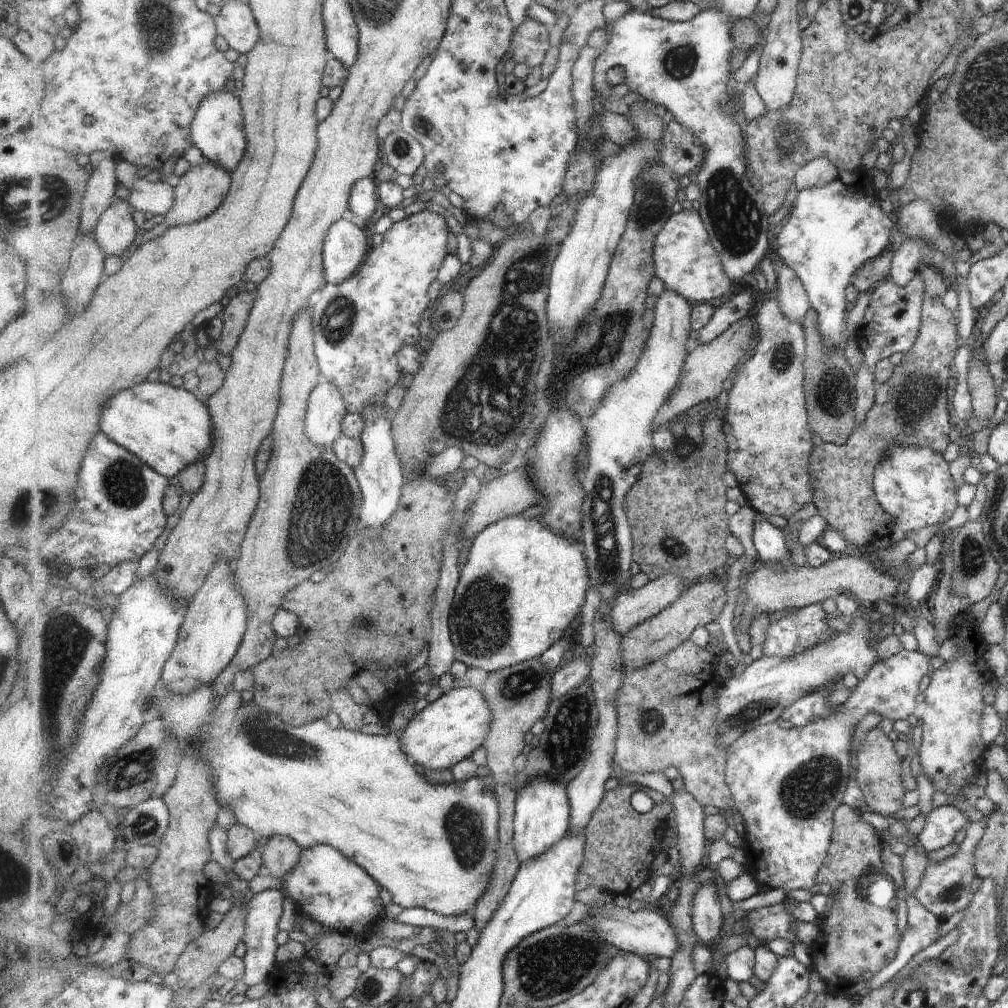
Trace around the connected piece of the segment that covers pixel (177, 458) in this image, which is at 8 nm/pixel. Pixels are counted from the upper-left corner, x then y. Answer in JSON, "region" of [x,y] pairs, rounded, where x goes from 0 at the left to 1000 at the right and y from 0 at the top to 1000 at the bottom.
{"region":[[[143,379],[117,389],[101,409],[99,427],[143,455],[171,477],[195,457],[203,458],[212,443],[212,419],[206,404],[182,384]]]}

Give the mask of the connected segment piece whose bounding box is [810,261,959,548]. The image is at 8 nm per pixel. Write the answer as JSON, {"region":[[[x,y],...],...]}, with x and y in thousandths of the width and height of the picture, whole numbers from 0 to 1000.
{"region":[[[922,259],[917,264],[911,264],[908,272],[915,282],[913,320],[908,339],[897,349],[892,361],[885,362],[883,374],[875,381],[870,381],[867,387],[867,398],[860,408],[858,417],[850,422],[837,441],[811,438],[806,446],[804,456],[806,482],[808,484],[808,500],[811,509],[818,518],[822,518],[840,540],[849,544],[862,540],[868,535],[884,531],[887,516],[877,506],[865,490],[866,464],[873,458],[873,452],[883,445],[884,441],[916,441],[929,449],[936,448],[941,438],[941,414],[939,409],[938,376],[941,374],[941,364],[944,363],[951,335],[947,326],[948,313],[936,305],[936,292],[942,282],[933,273],[926,270]]]}

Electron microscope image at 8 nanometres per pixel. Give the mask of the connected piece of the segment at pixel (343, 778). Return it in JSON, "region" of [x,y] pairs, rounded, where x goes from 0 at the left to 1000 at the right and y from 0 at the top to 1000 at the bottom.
{"region":[[[211,679],[199,680],[187,689],[175,689],[157,682],[157,688],[153,691],[145,709],[146,714],[154,711],[162,713],[169,727],[176,733],[187,735],[189,731],[192,735],[200,736],[200,747],[206,754],[212,772],[212,785],[219,801],[227,801],[236,812],[236,817],[246,819],[255,824],[260,830],[268,832],[275,828],[287,828],[292,831],[301,842],[313,838],[326,838],[336,842],[344,851],[350,852],[359,859],[380,881],[388,885],[392,896],[401,901],[422,901],[439,909],[457,909],[463,905],[471,905],[474,895],[484,885],[492,869],[492,861],[495,852],[495,796],[491,786],[485,788],[482,784],[488,784],[488,776],[480,772],[467,771],[458,775],[450,774],[445,778],[428,778],[417,766],[412,764],[405,750],[397,739],[396,726],[388,726],[384,729],[367,729],[357,725],[347,725],[342,722],[326,720],[320,713],[310,716],[300,721],[290,721],[279,713],[265,711],[256,704],[256,700],[247,696],[243,699],[239,696],[239,686],[231,683],[229,687],[219,691],[214,690]]]}

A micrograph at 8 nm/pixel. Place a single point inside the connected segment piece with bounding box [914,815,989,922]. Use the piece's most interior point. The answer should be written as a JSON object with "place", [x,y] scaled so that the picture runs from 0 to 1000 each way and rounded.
{"place":[937,881]}

